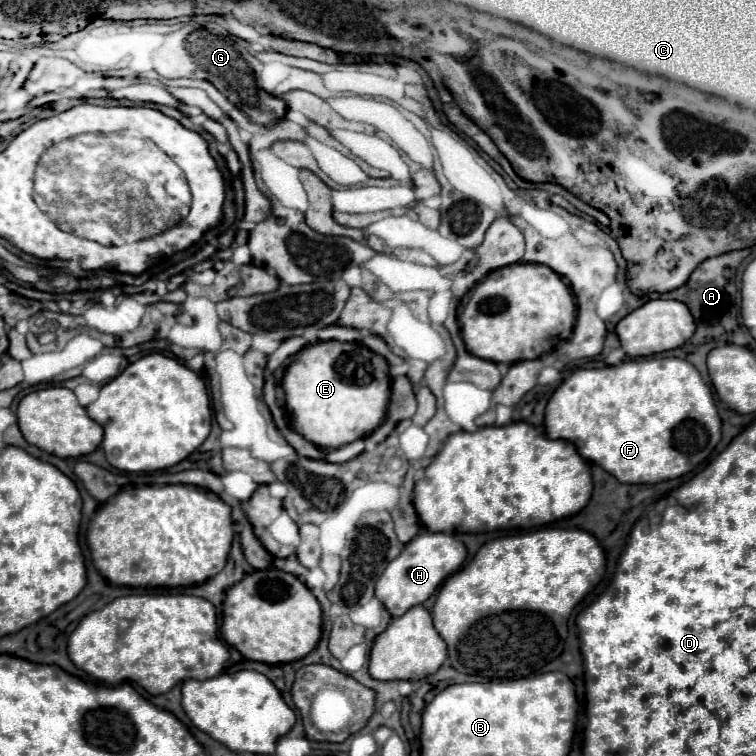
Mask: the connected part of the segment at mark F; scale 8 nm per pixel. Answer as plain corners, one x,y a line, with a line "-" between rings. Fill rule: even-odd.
654,357
628,359
614,367
574,371
550,397
544,425
550,439
566,439
574,443
584,459
594,461
620,483
656,485
668,479
678,479
704,463
720,441
722,423
712,391
692,363
674,357

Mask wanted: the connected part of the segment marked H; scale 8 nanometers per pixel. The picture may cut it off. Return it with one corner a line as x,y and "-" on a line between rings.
422,531
416,535
412,541
406,543
402,553
388,563
386,571
378,577
376,583
376,599
388,609
392,617
402,617
410,607
422,605
426,599
434,595
434,591
450,577
462,563
466,561
468,551
462,541
458,541
452,535
446,533
432,533
432,531

